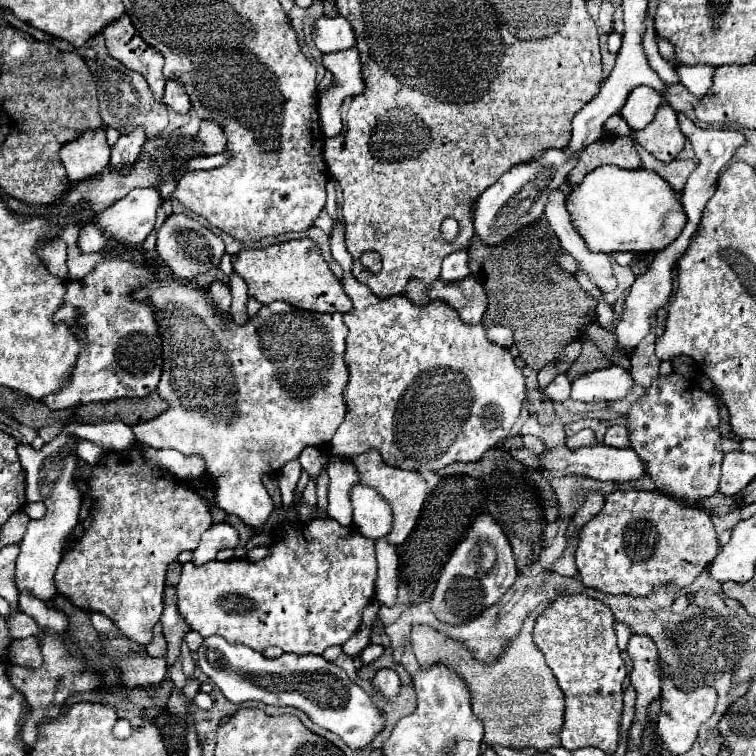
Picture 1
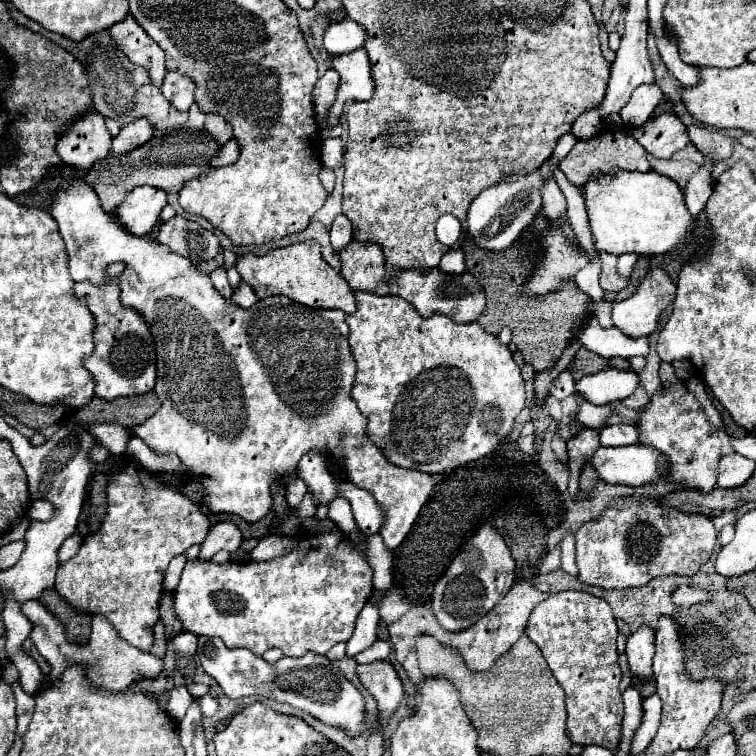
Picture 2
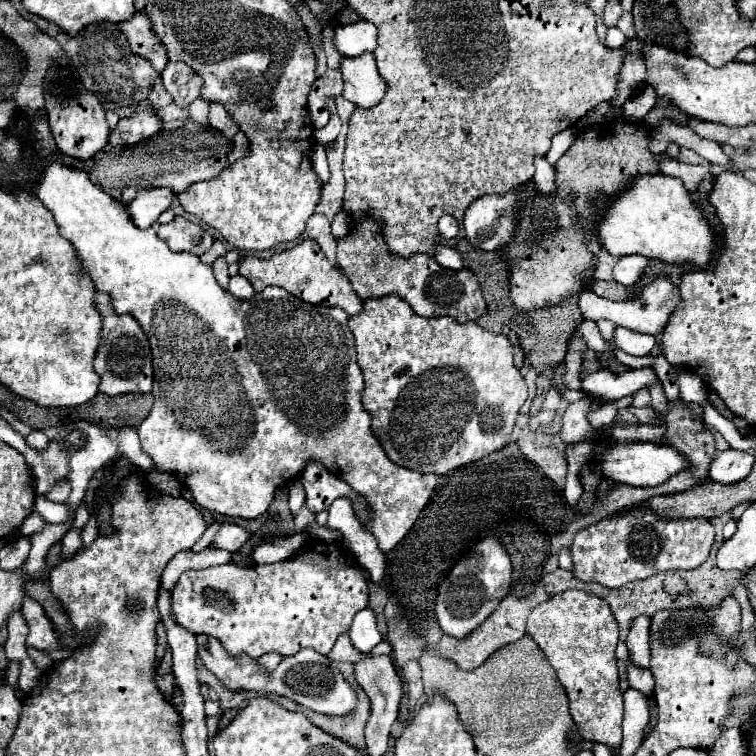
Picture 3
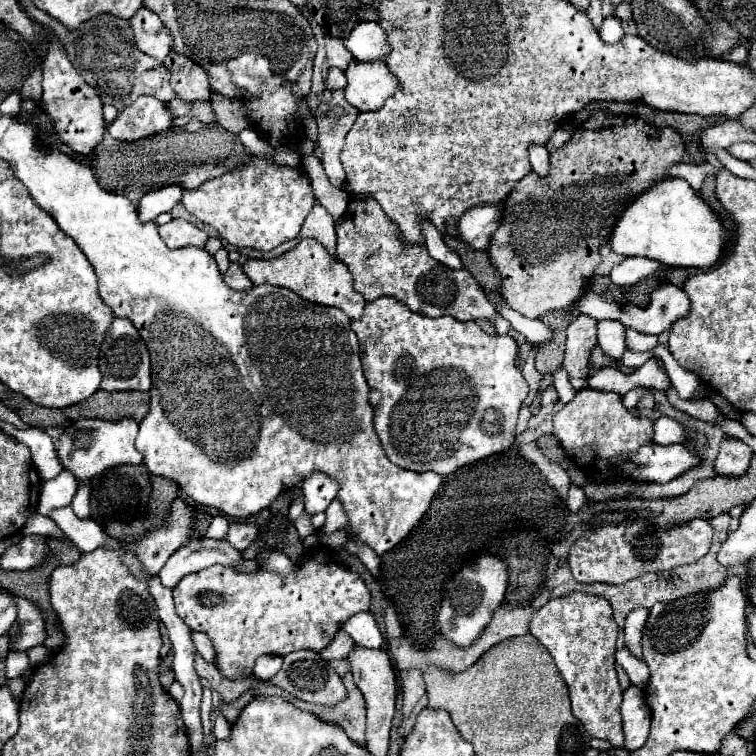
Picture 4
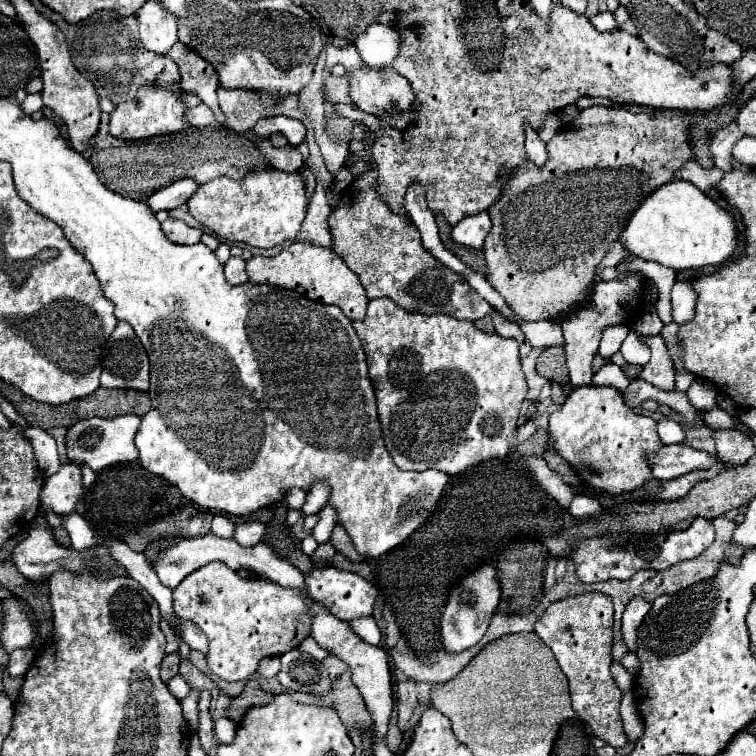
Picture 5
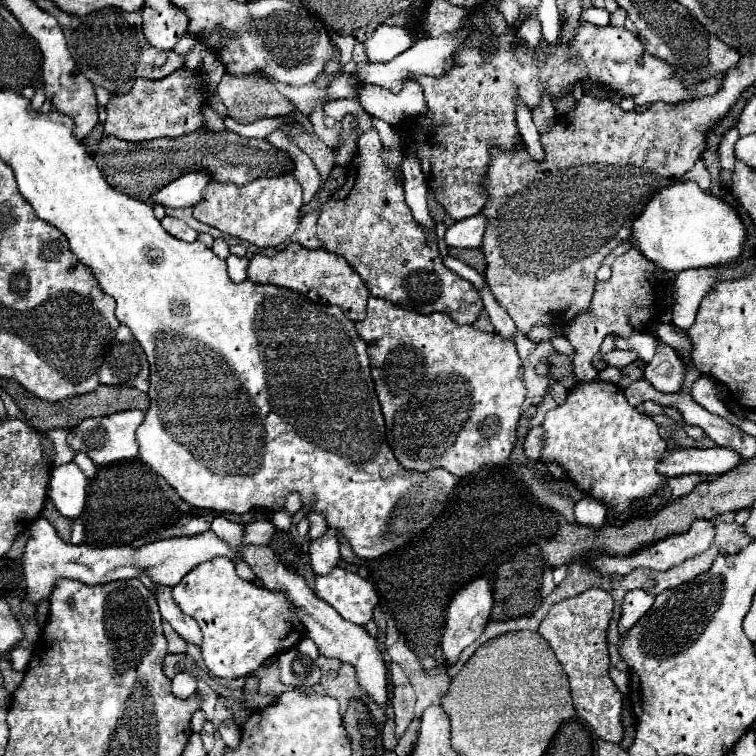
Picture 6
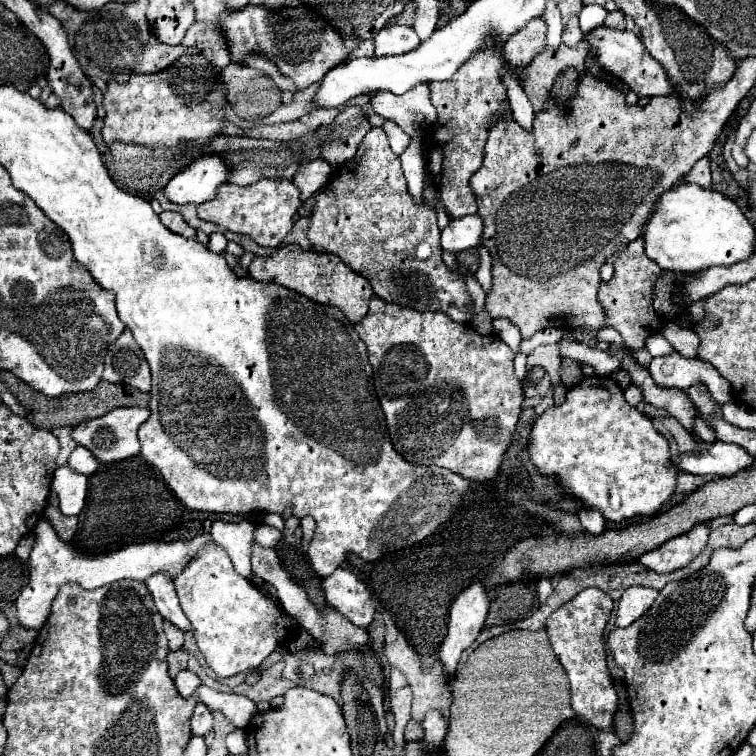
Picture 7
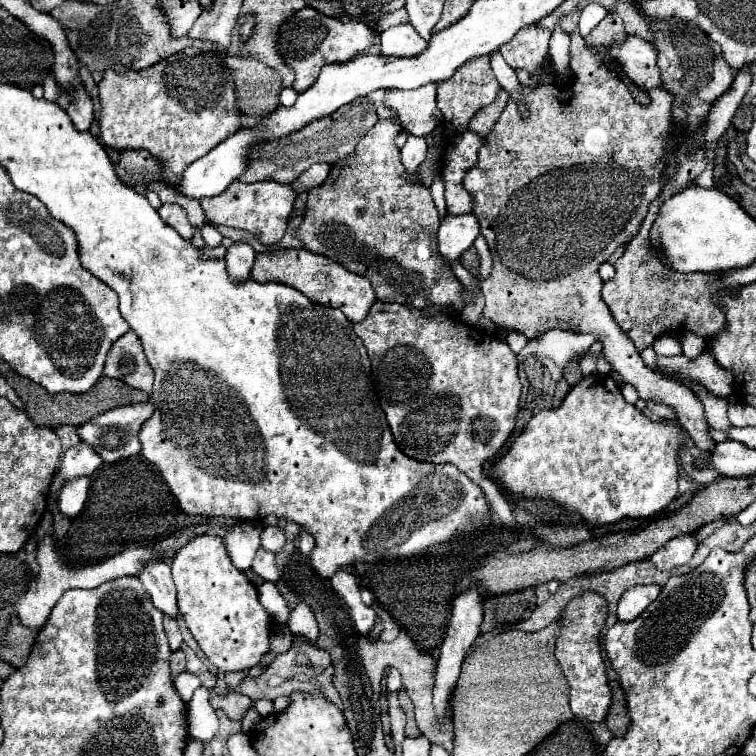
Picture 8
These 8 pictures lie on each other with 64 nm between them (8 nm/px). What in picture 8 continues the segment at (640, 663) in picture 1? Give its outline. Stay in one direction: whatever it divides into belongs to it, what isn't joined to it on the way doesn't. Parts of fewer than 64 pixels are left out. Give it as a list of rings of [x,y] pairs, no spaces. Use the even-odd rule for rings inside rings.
[[[654,584],[628,588],[618,602],[618,618],[624,622],[638,618],[656,600],[658,594],[660,594],[660,586]]]

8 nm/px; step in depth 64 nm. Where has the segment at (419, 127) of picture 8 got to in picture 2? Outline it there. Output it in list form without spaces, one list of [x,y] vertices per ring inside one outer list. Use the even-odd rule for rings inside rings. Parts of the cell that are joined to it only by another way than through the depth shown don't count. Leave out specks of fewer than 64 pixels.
[[[366,48],[354,50],[354,54],[334,56],[332,68],[340,74],[340,88],[338,88],[336,102],[328,112],[326,126],[340,123],[342,104],[346,100],[370,102],[370,96],[374,96],[374,80],[370,74],[370,58],[366,54]]]

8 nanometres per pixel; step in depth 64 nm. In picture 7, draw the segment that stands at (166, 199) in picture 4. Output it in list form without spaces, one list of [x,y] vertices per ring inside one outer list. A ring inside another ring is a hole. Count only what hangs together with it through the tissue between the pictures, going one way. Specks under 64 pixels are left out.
[[[224,154],[200,156],[188,168],[180,170],[164,188],[170,202],[176,204],[202,204],[216,196],[218,188],[226,184],[230,176],[230,162]]]

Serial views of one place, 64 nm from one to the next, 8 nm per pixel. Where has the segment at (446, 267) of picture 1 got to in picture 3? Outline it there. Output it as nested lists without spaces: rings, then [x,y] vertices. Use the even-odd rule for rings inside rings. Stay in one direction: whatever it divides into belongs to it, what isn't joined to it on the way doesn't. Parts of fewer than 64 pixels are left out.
[[[436,244],[438,250],[434,250],[434,258],[440,266],[450,268],[450,270],[460,270],[462,268],[462,258],[454,248],[448,248],[444,244]]]

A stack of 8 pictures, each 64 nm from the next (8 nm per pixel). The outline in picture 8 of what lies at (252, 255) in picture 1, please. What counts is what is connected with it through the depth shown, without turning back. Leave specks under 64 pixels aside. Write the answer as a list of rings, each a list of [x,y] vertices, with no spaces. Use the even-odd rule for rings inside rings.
[[[292,248],[292,250],[274,250],[274,252],[262,252],[256,256],[252,278],[256,282],[280,282],[290,284],[292,288],[300,290],[304,296],[308,296],[312,302],[340,308],[350,322],[362,322],[370,310],[370,306],[376,302],[376,294],[370,286],[370,282],[358,274],[348,272],[334,260],[328,260],[324,256],[318,256],[306,248]]]

